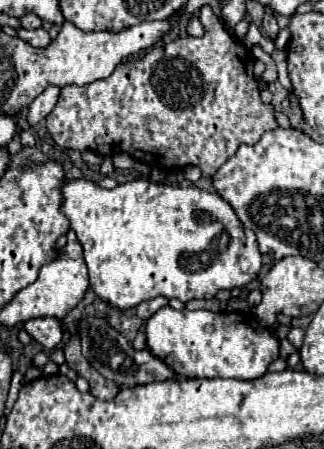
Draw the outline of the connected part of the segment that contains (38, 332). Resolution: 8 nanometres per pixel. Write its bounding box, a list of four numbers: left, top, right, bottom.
[24,317,62,351]

